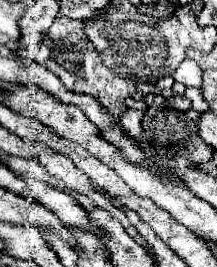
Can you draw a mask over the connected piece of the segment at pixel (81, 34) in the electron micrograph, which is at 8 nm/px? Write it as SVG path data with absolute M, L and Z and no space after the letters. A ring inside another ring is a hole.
M57 16L53 26L45 32L43 42L37 46L39 52L37 54L23 54L25 58L33 58L39 64L43 64L45 68L49 68L51 72L55 72L61 82L67 86L67 90L75 90L81 94L89 94L95 100L99 100L99 104L118 119L121 114L127 110L125 98L135 94L135 82L127 82L117 74L111 74L111 68L105 66L101 52L95 48L95 44L87 38L85 34L85 26L87 20L71 20L67 16Z

